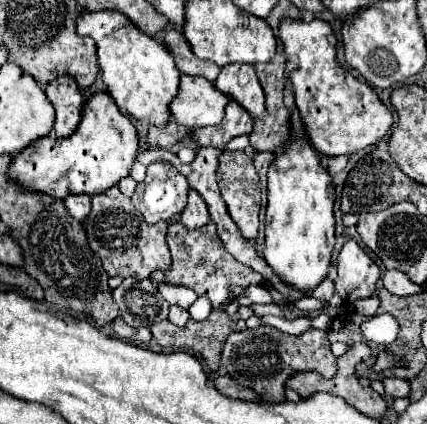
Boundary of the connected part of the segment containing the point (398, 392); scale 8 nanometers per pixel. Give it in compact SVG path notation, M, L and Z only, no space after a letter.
M387 377L387 379L383 379L383 385L385 385L385 395L387 395L389 399L409 397L409 383L407 383L405 379Z

